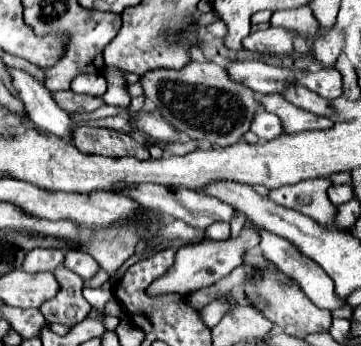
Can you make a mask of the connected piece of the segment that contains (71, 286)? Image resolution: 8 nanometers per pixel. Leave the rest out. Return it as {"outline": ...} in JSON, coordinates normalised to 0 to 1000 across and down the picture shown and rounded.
{"outline":[[[158,775],[152,798],[169,821],[169,838],[152,861],[130,867],[130,890],[114,890],[114,902],[130,919],[130,931],[163,931],[202,948],[252,896],[247,873],[224,850],[230,809],[186,775]]]}

